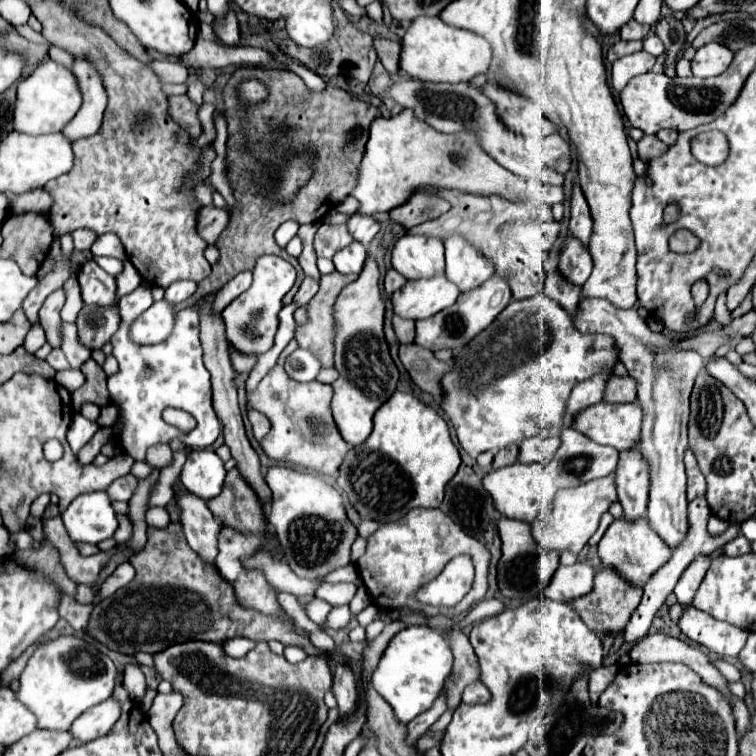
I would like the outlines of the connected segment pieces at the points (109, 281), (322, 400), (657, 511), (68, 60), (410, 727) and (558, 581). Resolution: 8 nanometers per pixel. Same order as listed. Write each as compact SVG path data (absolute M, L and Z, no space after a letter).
M87 261L79 267L77 281L81 285L81 297L85 305L103 305L103 307L115 307L117 293L113 289L115 277L105 273L95 261Z
M291 341L277 359L277 365L261 379L257 389L247 397L249 407L261 411L269 421L271 429L261 439L261 447L269 459L299 465L323 475L335 475L343 455L349 451L349 443L339 435L335 421L331 417L331 385L323 385L319 381L299 383L291 379L285 369L285 357L295 351L295 341Z
M583 299L579 303L579 311L575 315L575 327L581 333L603 333L615 339L615 349L629 375L637 379L639 389L639 405L643 411L643 427L641 427L641 451L651 465L651 491L649 491L649 509L647 519L651 527L665 539L669 547L679 545L687 535L687 499L685 499L685 467L683 453L687 451L687 419L689 419L689 395L693 389L693 381L697 373L705 367L705 359L691 349L677 349L681 337L669 337L663 333L653 333L647 323L639 317L637 309L617 309L603 299Z
M51 47L51 49L49 49L49 57L51 57L53 61L69 67L69 69L73 67L73 61L75 61L67 51L63 51L63 49L59 49L59 47Z
M445 687L439 691L437 699L433 701L433 705L423 711L421 715L417 715L415 719L411 719L411 723L407 723L407 743L415 745L417 739L443 715L443 711L447 711L447 699L445 699Z
M587 561L569 565L569 567L559 567L549 587L545 589L545 597L555 601L567 601L567 599L587 595L587 591L591 591L593 587L593 575L595 575L595 569Z

